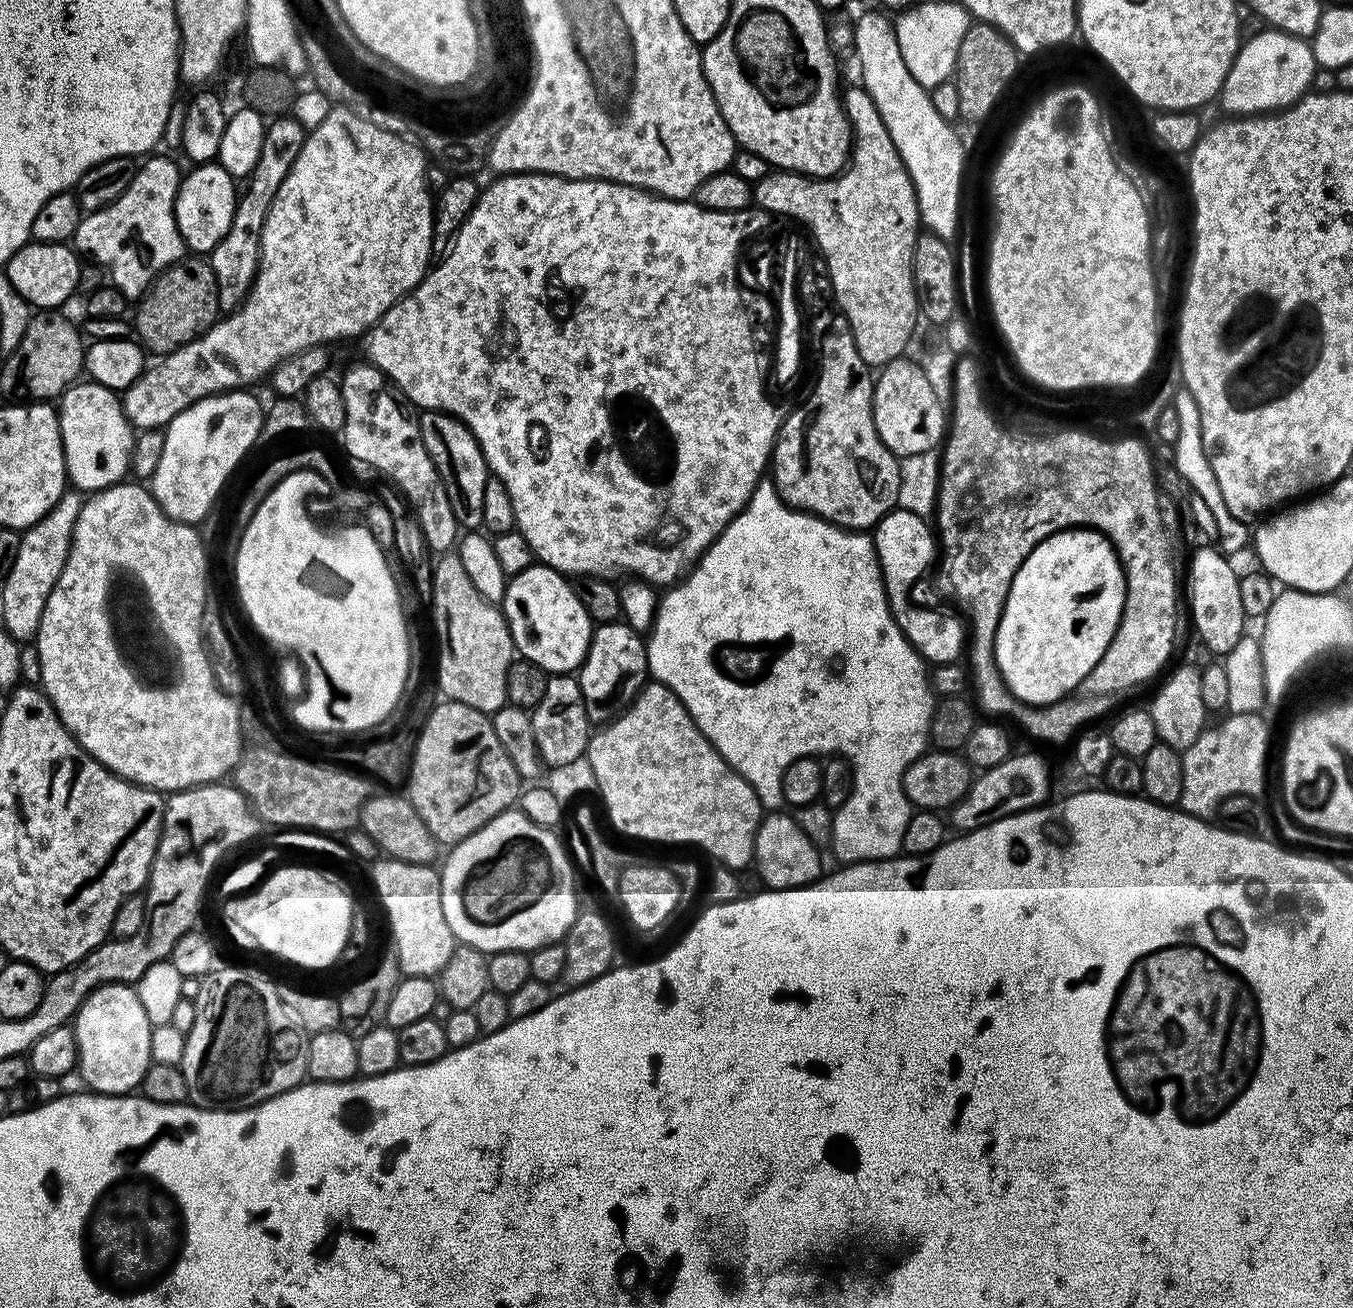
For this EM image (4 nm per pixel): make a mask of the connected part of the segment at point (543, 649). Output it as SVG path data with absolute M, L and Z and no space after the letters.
M539 562L533 563L531 568L522 570L518 575L511 577L505 583L504 586L504 598L502 601L502 611L504 613L504 621L508 623L508 629L512 635L512 643L514 645L515 651L519 653L521 657L530 662L534 662L538 667L543 668L545 672L549 674L572 674L577 671L580 667L580 663L586 658L588 653L588 647L592 641L592 630L594 627L594 621L589 616L584 604L576 596L576 588L573 585L568 585L569 581L565 579L561 573L554 571L552 568L547 567Z

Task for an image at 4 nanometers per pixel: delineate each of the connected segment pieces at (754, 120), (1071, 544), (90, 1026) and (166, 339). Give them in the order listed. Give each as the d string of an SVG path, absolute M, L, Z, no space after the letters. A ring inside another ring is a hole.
M843 107L837 112L728 112L724 121L736 139L737 145L745 152L758 154L769 166L786 172L799 172L802 176L827 178L844 171L852 151L852 128Z
M1066 528L1063 532L1047 536L1040 544L1046 546L1046 552L1040 554L1040 560L1048 560L1048 578L1044 578L1044 584L1050 588L1046 590L1046 594L1034 596L1032 616L1001 618L996 631L996 665L1000 671L1000 679L1014 699L1037 706L1054 704L1075 693L1072 691L1087 676L1089 679L1095 673L1097 662L1102 654L1106 654L1106 646L1110 646L1112 641L1108 636L1108 548L1112 544L1107 536L1103 536L1095 528ZM1064 533L1068 536L1068 552L1052 550L1058 538L1064 540Z
M104 984L84 999L74 1017L78 1073L93 1093L122 1096L139 1089L152 1058L152 1029L146 1006L130 984ZM116 1036L126 1042L108 1042L102 1038ZM137 1038L140 1042L132 1042ZM92 1087L92 1088L91 1088Z
M185 258L172 264L156 277L135 308L134 332L145 349L167 354L196 340L216 323L222 312L211 263L204 258Z

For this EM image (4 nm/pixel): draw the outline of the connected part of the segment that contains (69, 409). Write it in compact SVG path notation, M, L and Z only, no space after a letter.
M77 382L67 388L58 400L60 417L60 437L64 447L64 466L67 479L73 489L84 494L100 492L112 484L121 483L128 472L128 463L132 460L132 423L126 418L121 397L113 389L95 382Z

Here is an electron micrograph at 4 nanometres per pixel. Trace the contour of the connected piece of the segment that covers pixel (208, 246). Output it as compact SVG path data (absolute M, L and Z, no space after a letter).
M218 162L197 164L191 169L193 172L183 177L180 188L176 192L176 225L184 239L184 247L192 254L210 254L222 242L222 238L230 230L232 219L236 213L238 199L237 181Z

